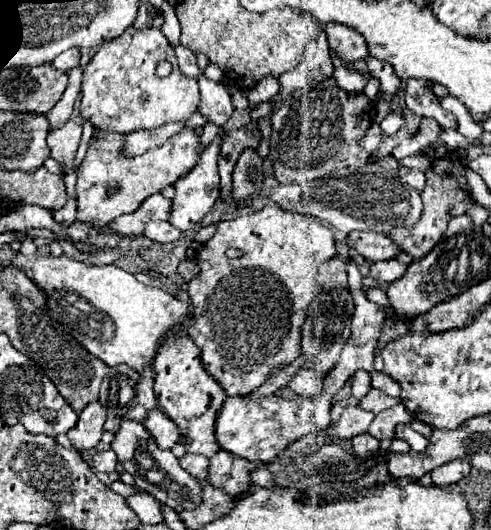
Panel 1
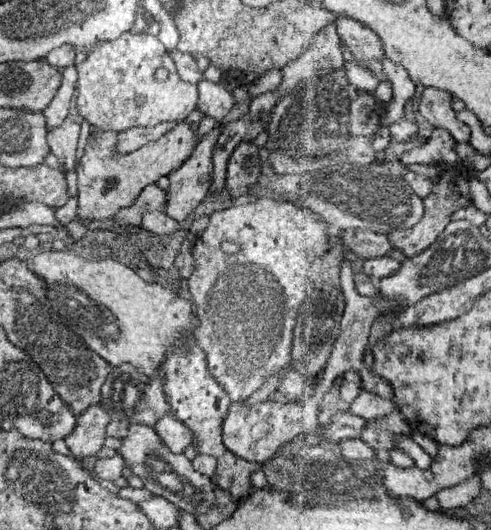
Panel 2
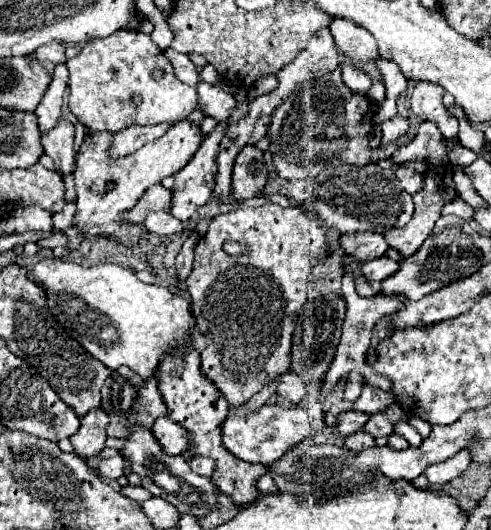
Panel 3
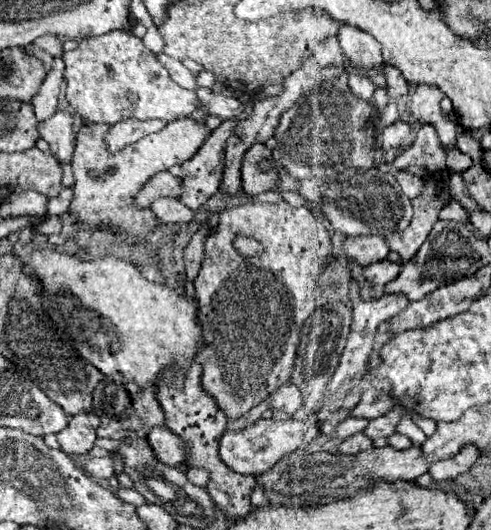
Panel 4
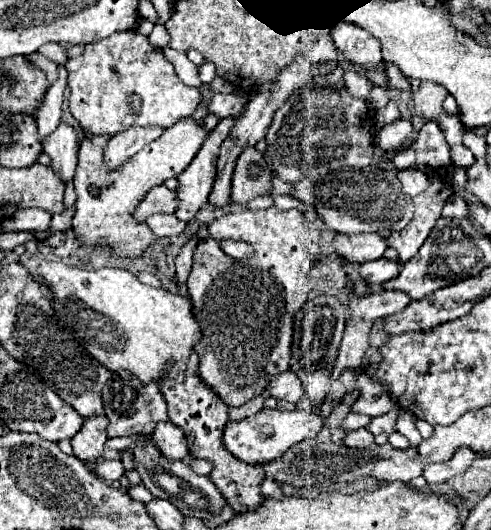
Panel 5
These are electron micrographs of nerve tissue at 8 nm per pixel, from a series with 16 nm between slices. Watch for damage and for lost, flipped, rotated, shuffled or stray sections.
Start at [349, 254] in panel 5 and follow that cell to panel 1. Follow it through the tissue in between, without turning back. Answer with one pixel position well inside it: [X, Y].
[376, 247]

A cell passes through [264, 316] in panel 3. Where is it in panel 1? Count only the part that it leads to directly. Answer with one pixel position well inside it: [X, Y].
[250, 302]

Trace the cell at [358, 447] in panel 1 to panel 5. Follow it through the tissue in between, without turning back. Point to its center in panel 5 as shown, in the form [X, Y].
[360, 439]

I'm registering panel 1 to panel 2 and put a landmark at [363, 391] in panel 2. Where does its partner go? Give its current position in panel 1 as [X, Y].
[373, 389]

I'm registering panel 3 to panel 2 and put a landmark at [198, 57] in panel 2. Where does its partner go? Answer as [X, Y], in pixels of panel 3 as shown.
[194, 58]

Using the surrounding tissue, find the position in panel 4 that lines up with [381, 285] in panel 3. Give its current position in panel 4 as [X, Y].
[384, 288]

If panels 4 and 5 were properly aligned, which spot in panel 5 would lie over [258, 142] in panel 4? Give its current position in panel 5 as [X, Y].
[250, 144]

